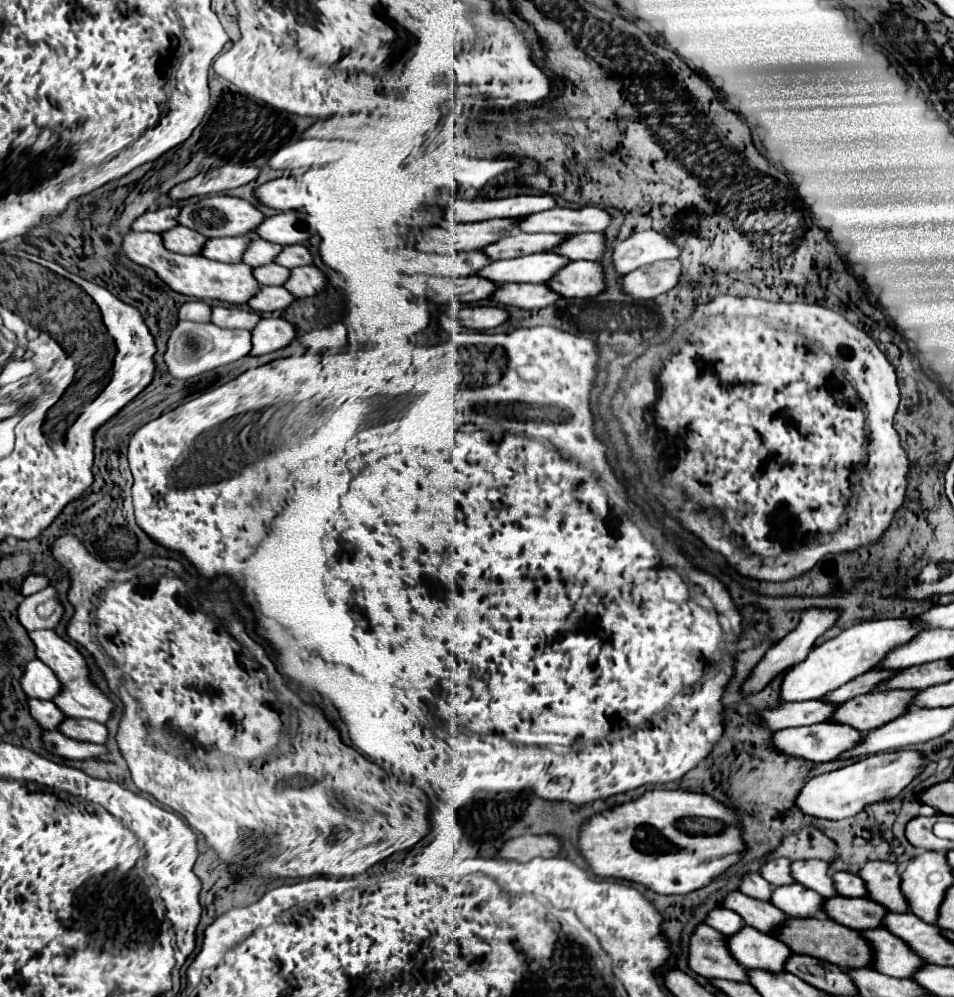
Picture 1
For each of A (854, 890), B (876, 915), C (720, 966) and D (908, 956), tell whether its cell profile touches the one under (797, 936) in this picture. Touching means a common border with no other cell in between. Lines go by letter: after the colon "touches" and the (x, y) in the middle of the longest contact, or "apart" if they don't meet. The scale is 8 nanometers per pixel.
A: apart
B: touches (842, 924)
C: apart
D: touches (871, 947)

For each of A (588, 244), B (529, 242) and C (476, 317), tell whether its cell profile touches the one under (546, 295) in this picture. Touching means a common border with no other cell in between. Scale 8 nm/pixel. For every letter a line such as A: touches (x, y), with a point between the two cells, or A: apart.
A: apart
B: apart
C: touches (500, 304)

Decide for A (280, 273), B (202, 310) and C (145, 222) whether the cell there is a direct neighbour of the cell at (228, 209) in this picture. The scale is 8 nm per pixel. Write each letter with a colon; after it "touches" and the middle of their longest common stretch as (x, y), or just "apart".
A: apart
B: apart
C: touches (179, 215)

